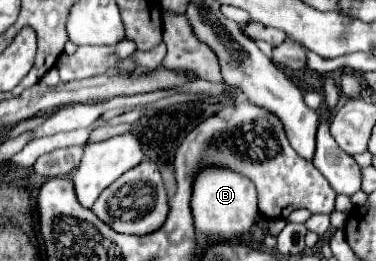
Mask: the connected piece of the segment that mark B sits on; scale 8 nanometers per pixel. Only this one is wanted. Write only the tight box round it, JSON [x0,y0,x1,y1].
[190,168,256,240]

